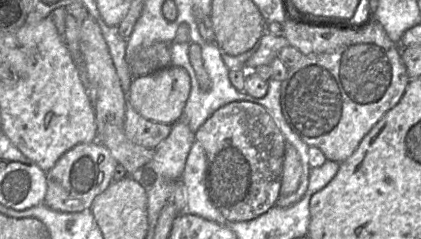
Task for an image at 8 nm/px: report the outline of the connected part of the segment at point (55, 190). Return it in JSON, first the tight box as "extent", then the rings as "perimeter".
{"extent":[44,141,117,212],"perimeter":[[[97,141],[74,146],[46,172],[47,191],[44,204],[61,212],[90,209],[94,198],[112,183],[112,175],[117,164],[110,152]]]}

